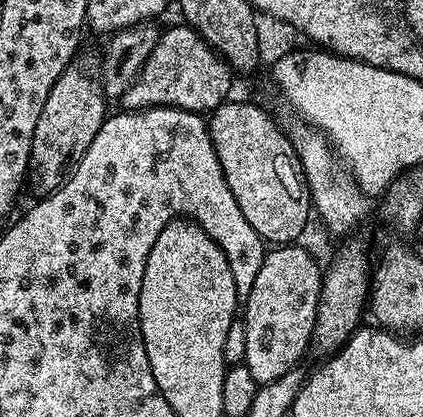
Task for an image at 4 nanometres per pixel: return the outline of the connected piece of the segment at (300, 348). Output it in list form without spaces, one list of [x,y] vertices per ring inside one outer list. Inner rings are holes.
[[[302,244],[275,245],[267,249],[248,296],[244,299],[246,356],[244,365],[260,384],[284,376],[295,369],[311,349],[316,312],[320,304],[323,267]]]

